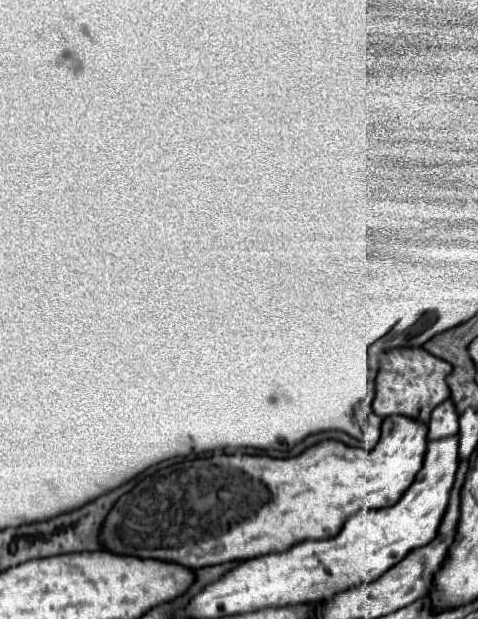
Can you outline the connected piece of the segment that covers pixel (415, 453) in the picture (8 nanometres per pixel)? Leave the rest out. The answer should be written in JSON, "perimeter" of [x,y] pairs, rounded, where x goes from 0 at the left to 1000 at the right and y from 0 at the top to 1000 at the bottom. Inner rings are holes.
{"perimeter":[[[808,674],[799,677],[791,719],[774,729],[680,711],[603,742],[452,732],[444,738],[377,745],[301,771],[276,793],[259,796],[222,832],[205,874],[218,890],[238,897],[372,910],[397,919],[598,890],[598,884],[636,871],[686,871],[707,864],[720,838],[753,822],[824,816],[879,761],[887,732],[891,687],[854,674]]]}

